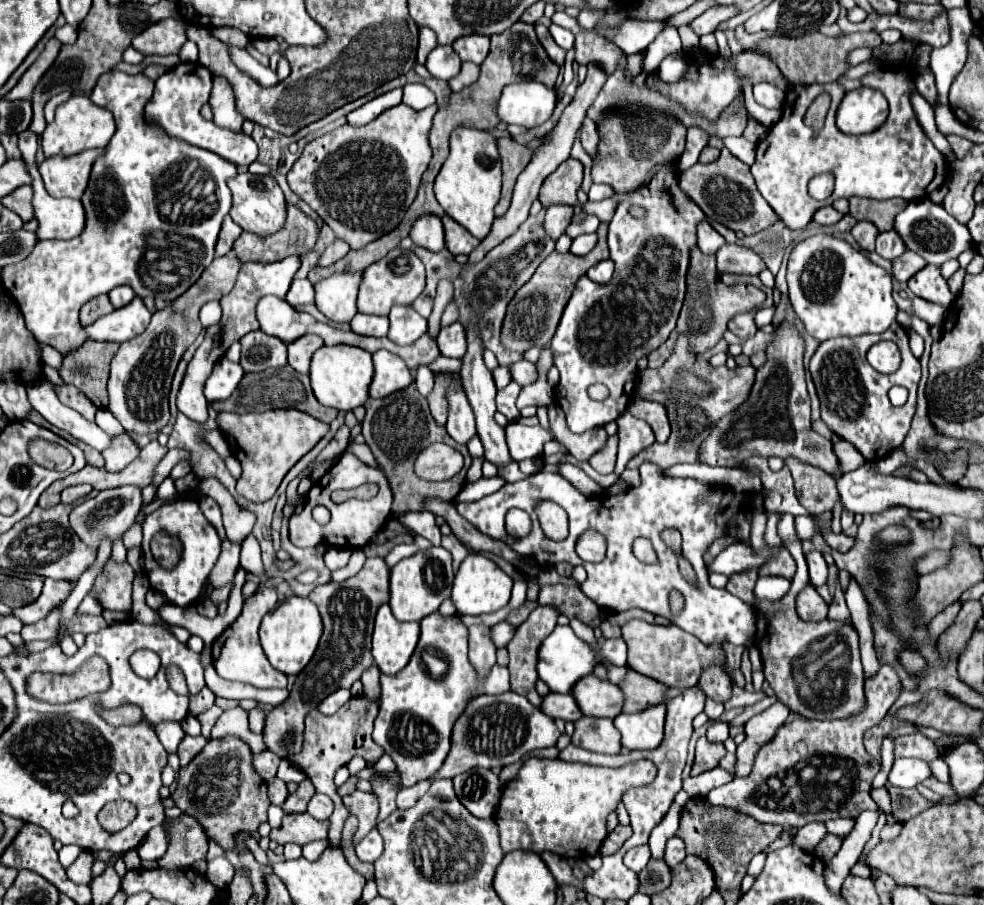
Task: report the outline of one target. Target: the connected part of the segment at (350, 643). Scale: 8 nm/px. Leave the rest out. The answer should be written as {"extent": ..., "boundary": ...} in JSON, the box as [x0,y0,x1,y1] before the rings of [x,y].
{"extent":[264,558,388,758],"boundary":[[[368,558],[356,576],[340,584],[330,582],[316,586],[310,592],[310,600],[318,606],[324,622],[318,650],[314,652],[310,664],[298,674],[294,688],[290,690],[290,698],[268,712],[264,724],[264,742],[268,750],[280,758],[288,758],[302,750],[304,718],[310,710],[314,710],[338,688],[350,688],[356,680],[360,680],[364,670],[374,666],[370,638],[378,604],[388,602],[388,566],[382,558]]]}

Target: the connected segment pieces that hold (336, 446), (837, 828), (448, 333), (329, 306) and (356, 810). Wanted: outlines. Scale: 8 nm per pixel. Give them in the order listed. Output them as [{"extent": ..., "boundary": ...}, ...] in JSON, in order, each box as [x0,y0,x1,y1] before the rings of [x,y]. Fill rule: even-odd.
[{"extent":[314,426,350,462],"boundary":[[[342,426],[336,436],[328,443],[328,445],[320,452],[320,456],[314,462],[322,462],[322,460],[332,460],[334,456],[338,456],[340,452],[344,452],[344,448],[348,446],[348,438],[350,438],[350,428]]]},{"extent":[825,818,854,840],"boundary":[[[837,818],[834,820],[829,820],[825,823],[829,833],[835,834],[843,840],[849,835],[854,825],[854,818]]]},{"extent":[436,322,466,358],"boundary":[[[454,322],[446,328],[442,328],[436,338],[440,354],[448,356],[448,358],[462,358],[466,352],[466,336],[464,334],[466,334],[466,330],[462,328],[460,322]]]},{"extent":[314,272,362,322],"boundary":[[[334,272],[314,284],[316,308],[334,322],[350,322],[356,310],[356,296],[362,272]]]},{"extent":[342,792,378,844],"boundary":[[[352,792],[342,798],[344,806],[348,808],[350,814],[358,818],[358,830],[354,834],[354,844],[358,844],[374,826],[376,826],[376,816],[378,816],[378,798],[374,794],[366,792]]]}]

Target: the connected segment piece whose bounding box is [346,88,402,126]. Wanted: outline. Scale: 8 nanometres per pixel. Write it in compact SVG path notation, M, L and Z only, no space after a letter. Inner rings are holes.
M394 88L394 90L386 92L386 94L376 96L374 100L366 102L364 106L352 110L352 112L346 116L346 120L348 120L348 124L352 124L352 126L364 126L364 124L372 122L372 120L374 120L378 114L382 114L384 110L398 106L400 102L402 102L402 88Z

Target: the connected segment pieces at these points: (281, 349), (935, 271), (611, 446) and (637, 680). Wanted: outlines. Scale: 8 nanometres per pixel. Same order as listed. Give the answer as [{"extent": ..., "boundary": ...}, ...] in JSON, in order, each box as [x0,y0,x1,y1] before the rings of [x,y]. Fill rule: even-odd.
[{"extent":[240,330,286,372],"boundary":[[[262,330],[246,334],[242,340],[240,364],[244,372],[260,372],[286,364],[286,344],[280,338],[268,336]]]},{"extent":[908,266,954,306],"boundary":[[[924,266],[922,270],[918,270],[910,280],[908,280],[908,288],[924,298],[924,300],[930,300],[930,302],[936,302],[936,304],[942,304],[942,306],[950,306],[954,296],[946,284],[946,280],[942,278],[940,274],[940,268],[938,266]]]},{"extent":[590,436,618,474],"boundary":[[[610,436],[608,442],[604,444],[604,448],[598,450],[598,452],[590,458],[590,466],[592,466],[594,470],[598,470],[600,474],[610,474],[610,472],[614,472],[616,446],[618,446],[618,436]]]},{"extent":[618,668,666,712],"boundary":[[[628,668],[624,680],[618,684],[618,688],[624,694],[624,706],[622,712],[640,712],[642,708],[654,706],[658,702],[664,702],[666,686],[658,684],[652,678],[646,678],[644,674],[638,674]]]}]

